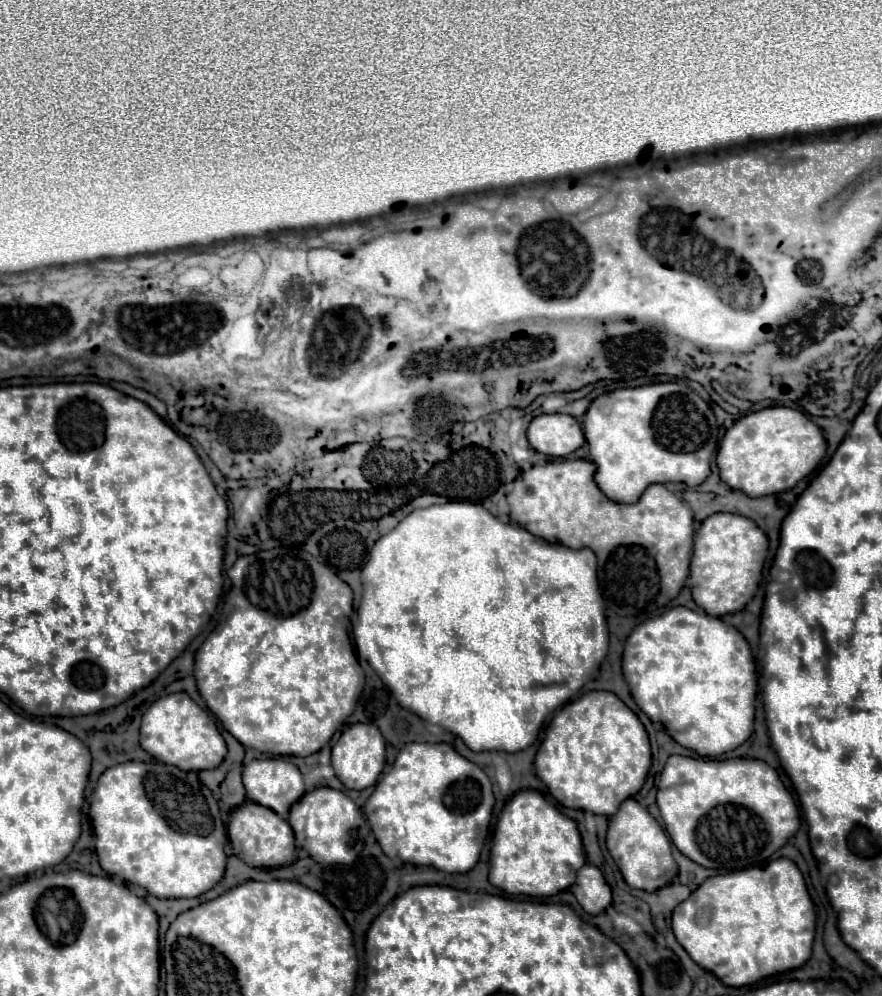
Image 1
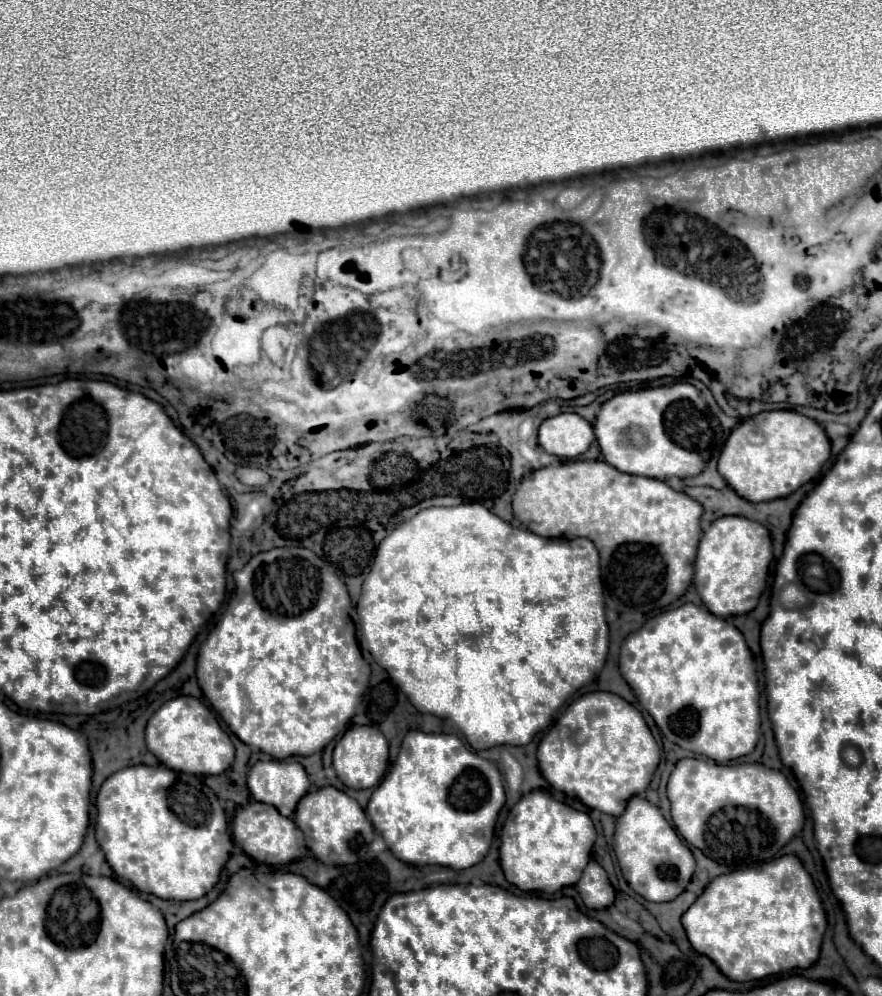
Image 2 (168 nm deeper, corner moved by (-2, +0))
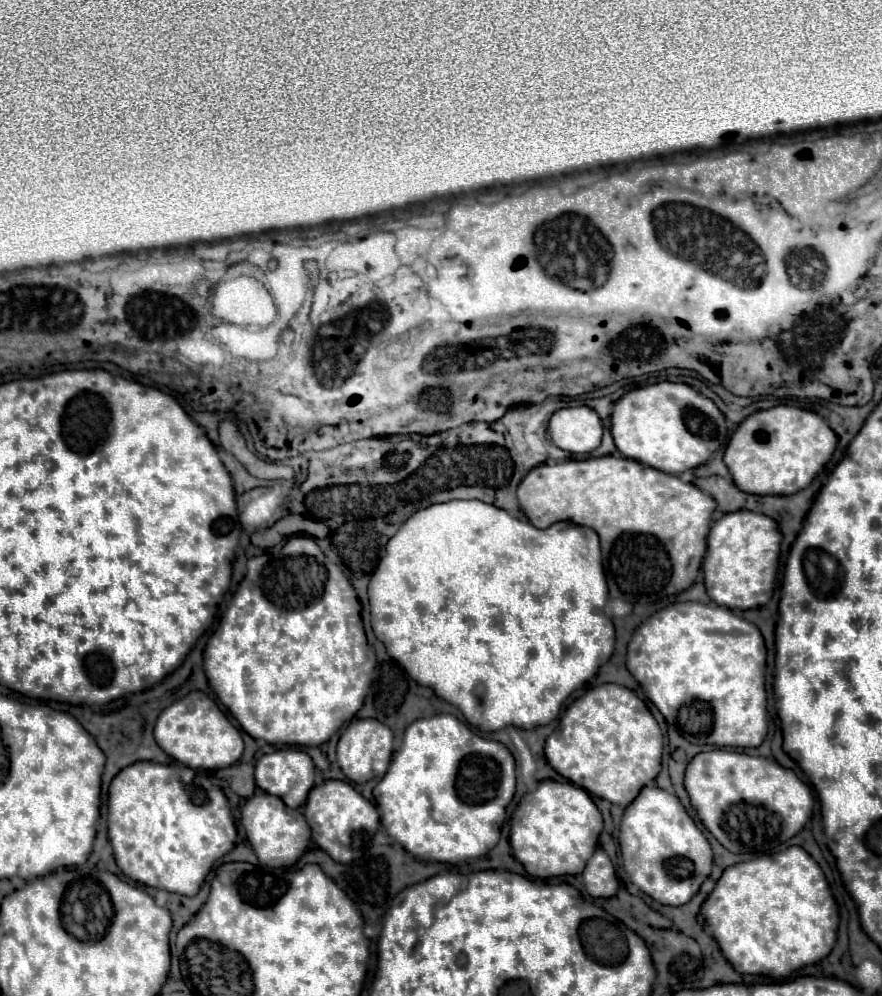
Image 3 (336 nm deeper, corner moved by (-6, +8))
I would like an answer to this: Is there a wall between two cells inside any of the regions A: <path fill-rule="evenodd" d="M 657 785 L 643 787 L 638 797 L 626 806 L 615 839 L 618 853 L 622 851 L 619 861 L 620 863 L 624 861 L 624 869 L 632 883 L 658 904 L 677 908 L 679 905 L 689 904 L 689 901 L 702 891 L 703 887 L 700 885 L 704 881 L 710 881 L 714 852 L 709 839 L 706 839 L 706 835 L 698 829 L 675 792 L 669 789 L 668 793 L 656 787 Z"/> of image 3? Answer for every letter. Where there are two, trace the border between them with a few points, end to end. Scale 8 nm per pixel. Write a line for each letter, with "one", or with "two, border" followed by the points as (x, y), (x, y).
A: one

